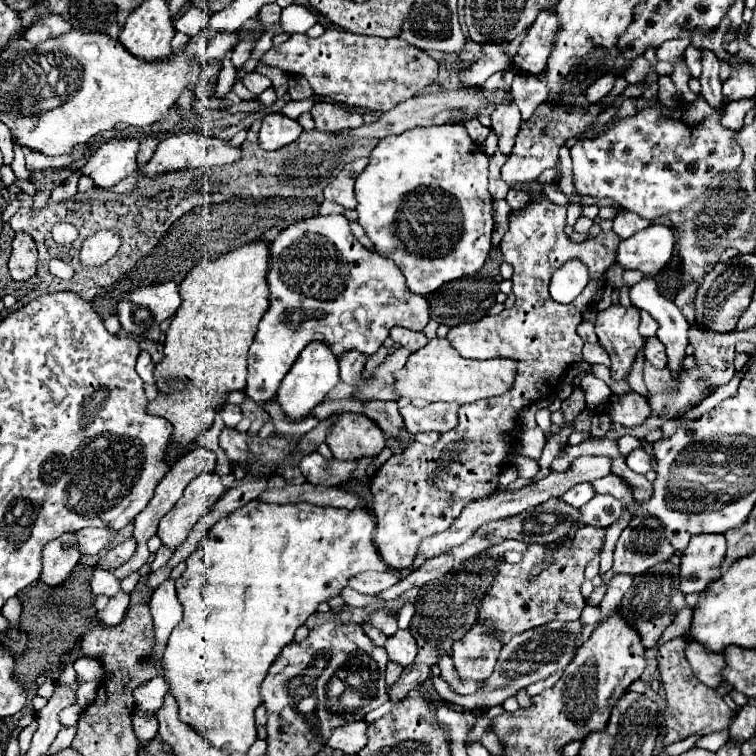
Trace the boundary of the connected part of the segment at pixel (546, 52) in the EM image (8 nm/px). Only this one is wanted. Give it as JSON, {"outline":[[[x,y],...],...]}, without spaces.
{"outline":[[[542,10],[536,22],[530,26],[526,38],[522,40],[516,56],[512,58],[514,66],[526,74],[538,76],[546,68],[550,56],[554,34],[558,30],[558,18],[554,10]]]}

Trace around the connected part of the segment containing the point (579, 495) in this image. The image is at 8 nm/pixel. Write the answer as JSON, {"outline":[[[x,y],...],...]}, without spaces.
{"outline":[[[584,482],[584,484],[578,484],[578,486],[574,486],[572,490],[568,490],[568,492],[562,496],[562,500],[568,502],[570,506],[580,508],[580,506],[586,504],[592,496],[594,496],[594,486],[592,486],[592,482]]]}

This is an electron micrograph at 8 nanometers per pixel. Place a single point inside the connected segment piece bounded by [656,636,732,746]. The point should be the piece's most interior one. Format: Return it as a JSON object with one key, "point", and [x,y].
{"point":[691,707]}

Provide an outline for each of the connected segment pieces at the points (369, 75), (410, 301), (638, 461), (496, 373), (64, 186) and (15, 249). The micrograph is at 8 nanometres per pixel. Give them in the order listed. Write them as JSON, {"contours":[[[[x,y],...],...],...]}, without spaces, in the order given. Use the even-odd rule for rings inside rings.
{"contours":[[[[334,28],[326,30],[320,38],[292,34],[286,44],[270,48],[260,62],[276,66],[288,74],[306,76],[314,94],[324,96],[330,102],[362,106],[378,112],[386,112],[398,102],[418,96],[438,76],[438,62],[404,40],[360,36]]],[[[342,214],[314,216],[310,220],[298,220],[290,224],[290,228],[284,228],[272,242],[270,254],[270,308],[260,320],[256,340],[252,342],[248,352],[246,394],[256,402],[266,402],[276,394],[282,378],[288,374],[298,354],[306,348],[306,344],[314,340],[326,342],[336,356],[350,348],[356,348],[370,356],[388,338],[388,330],[392,326],[422,330],[430,320],[426,298],[406,288],[402,272],[392,260],[366,250],[350,232],[348,220]]],[[[638,448],[638,450],[632,450],[630,452],[630,456],[626,458],[626,464],[634,470],[634,472],[638,472],[638,474],[646,474],[646,472],[650,472],[650,456],[642,450],[642,448]]],[[[446,338],[430,340],[422,350],[410,354],[406,366],[394,374],[394,394],[396,398],[422,398],[428,402],[458,402],[470,404],[482,398],[492,398],[504,394],[516,376],[516,364],[508,358],[494,360],[464,360]]],[[[74,170],[58,188],[54,188],[52,190],[52,196],[50,196],[50,200],[64,200],[64,198],[72,198],[74,194],[76,194],[76,190],[78,190],[78,180],[80,180],[80,176],[82,176],[82,172],[80,170]]],[[[16,232],[12,242],[12,256],[8,264],[10,276],[18,282],[24,282],[36,274],[36,264],[38,264],[36,242],[32,240],[32,236],[24,232]]]]}

